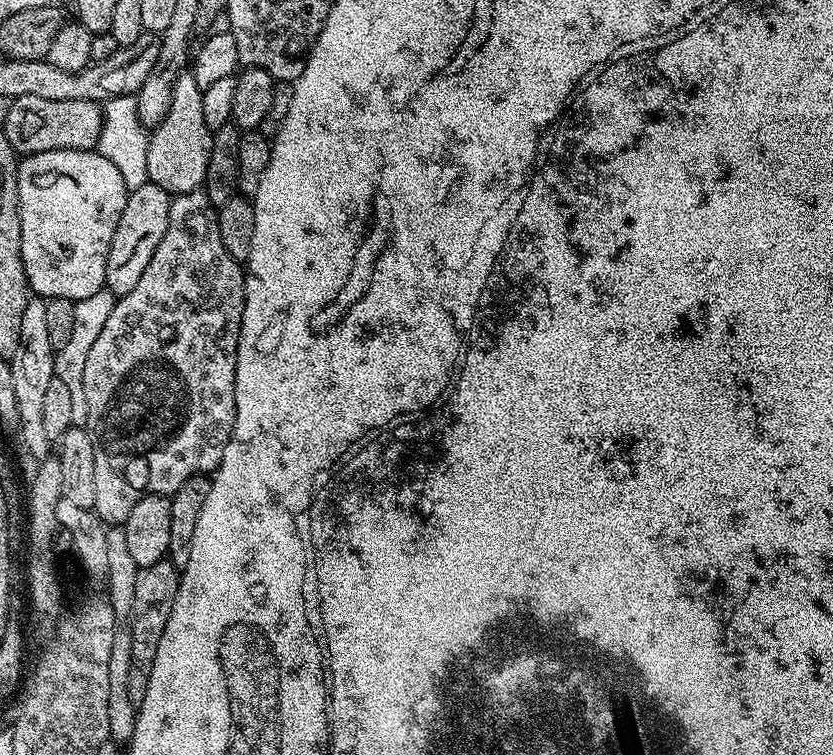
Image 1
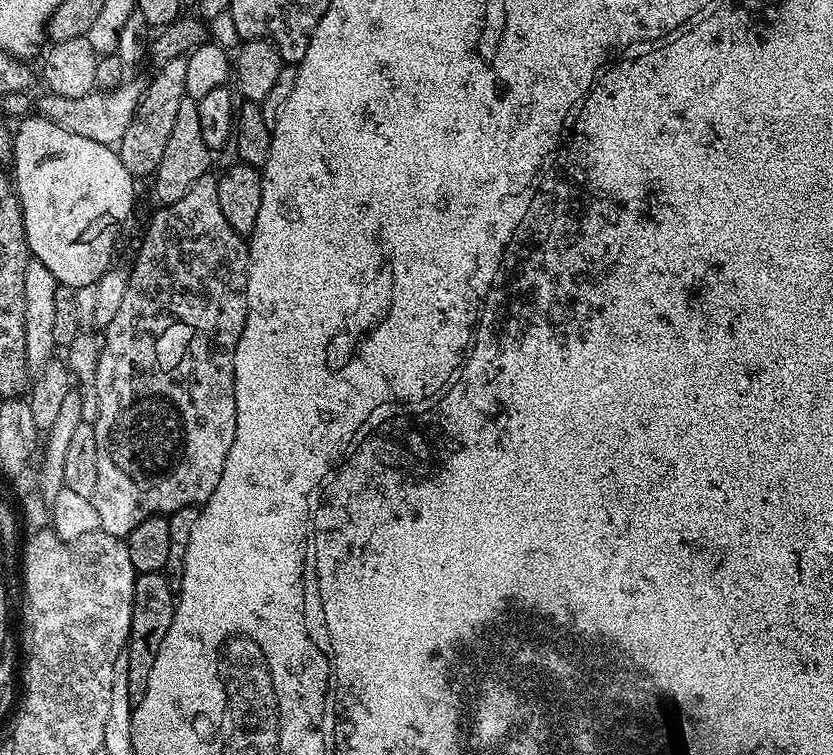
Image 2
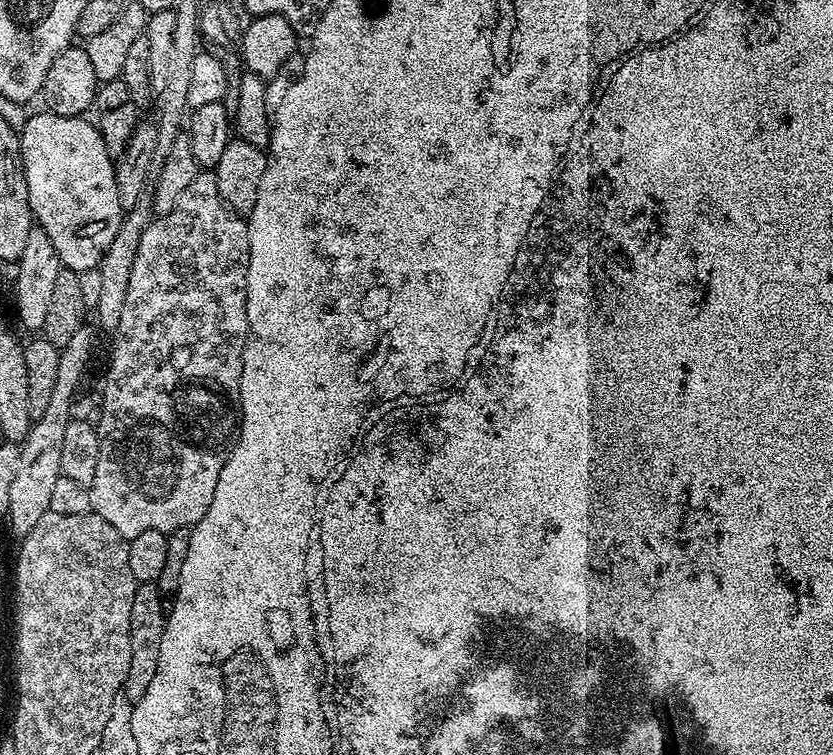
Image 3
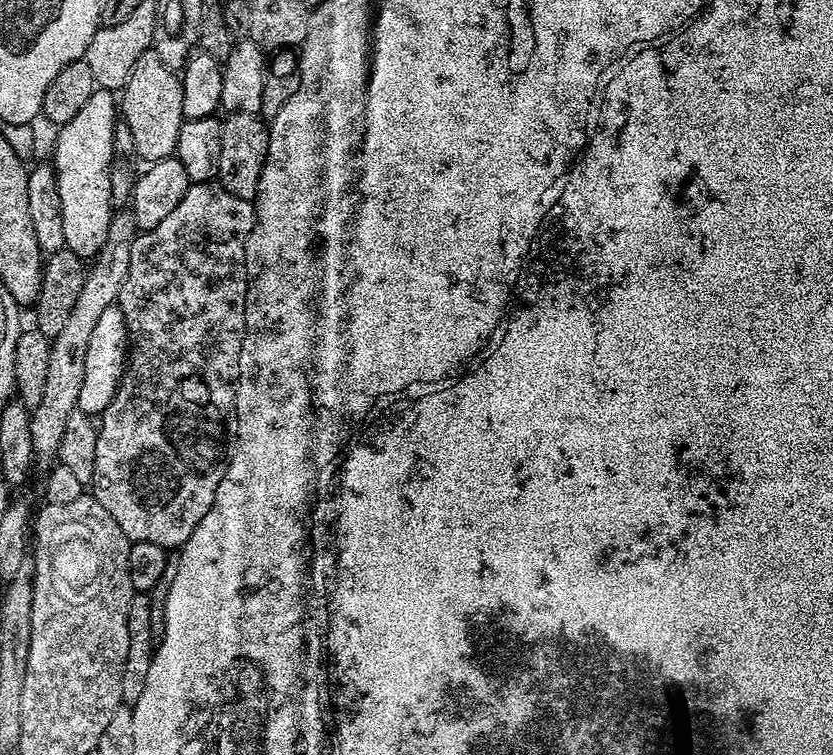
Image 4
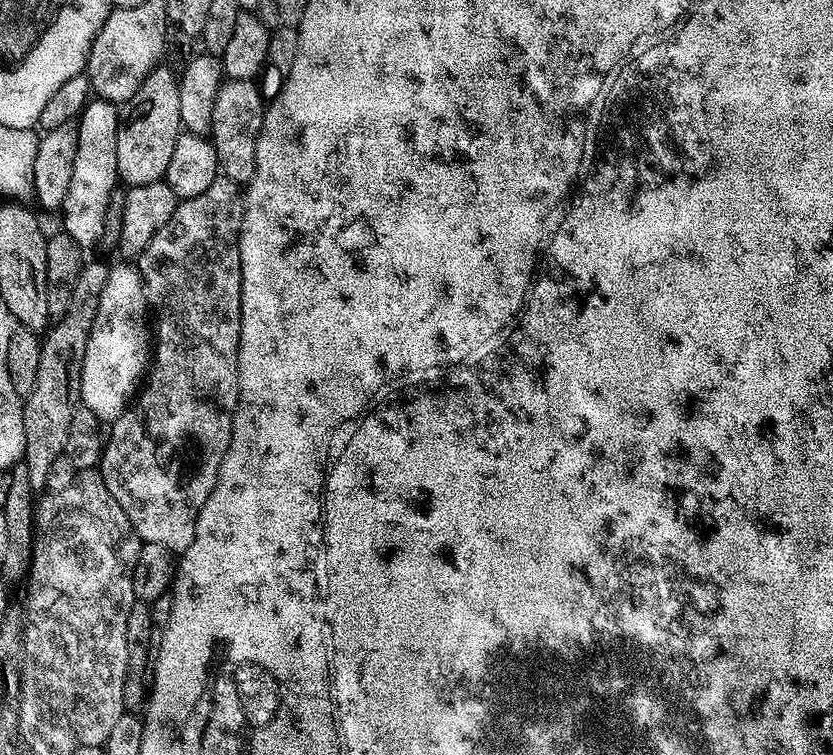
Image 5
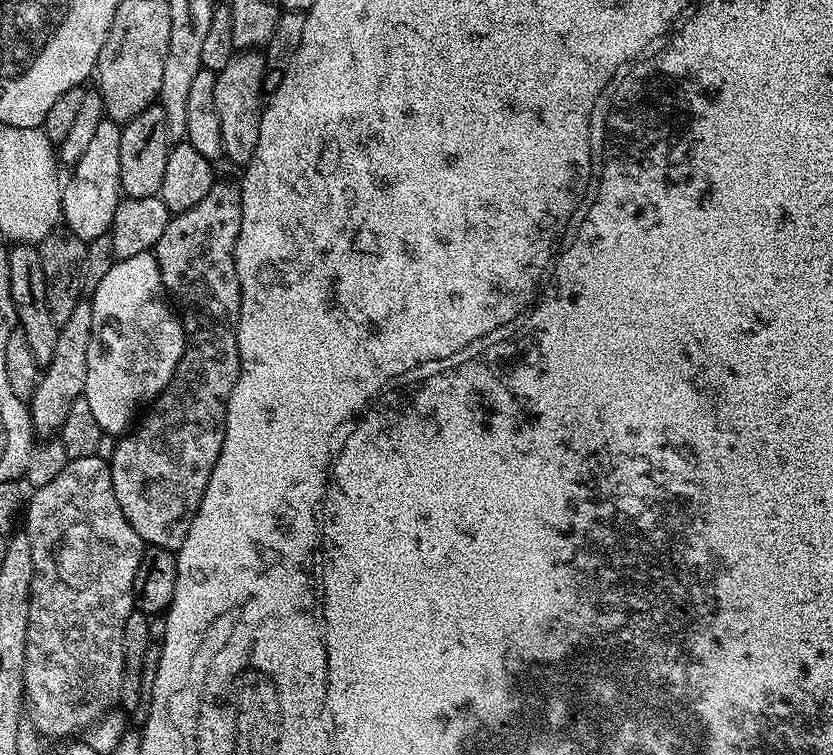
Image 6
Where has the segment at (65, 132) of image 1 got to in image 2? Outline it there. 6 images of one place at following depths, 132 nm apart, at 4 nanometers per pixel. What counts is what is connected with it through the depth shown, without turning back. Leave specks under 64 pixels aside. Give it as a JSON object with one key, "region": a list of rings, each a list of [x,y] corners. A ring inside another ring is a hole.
{"region":[[[143,79],[127,80],[117,84],[115,88],[82,94],[82,98],[44,94],[38,100],[39,115],[62,126],[64,130],[70,130],[72,134],[81,135],[82,138],[90,138],[93,142],[102,142],[109,146],[119,145],[122,134],[126,134],[126,126],[130,126],[130,118],[134,118],[134,110],[138,110],[138,102],[146,87]]]}

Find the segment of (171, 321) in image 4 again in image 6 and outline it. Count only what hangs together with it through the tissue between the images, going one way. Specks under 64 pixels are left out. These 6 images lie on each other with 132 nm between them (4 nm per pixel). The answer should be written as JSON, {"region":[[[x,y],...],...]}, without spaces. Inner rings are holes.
{"region":[[[224,180],[213,183],[210,194],[198,202],[198,206],[190,206],[190,210],[175,213],[169,219],[166,230],[162,230],[162,238],[158,238],[154,255],[158,262],[158,270],[162,274],[165,293],[178,305],[182,313],[184,325],[184,353],[170,378],[170,382],[160,392],[159,396],[152,401],[150,407],[143,413],[144,421],[137,423],[127,434],[115,441],[116,449],[110,455],[112,466],[112,481],[114,482],[114,494],[118,498],[118,506],[122,506],[122,514],[126,514],[126,522],[134,526],[134,530],[144,539],[145,545],[154,548],[167,548],[179,550],[182,542],[186,542],[186,534],[198,514],[198,506],[202,502],[202,494],[206,494],[206,486],[210,482],[210,474],[214,474],[214,466],[218,462],[218,454],[222,454],[222,442],[226,434],[226,414],[230,394],[240,377],[240,355],[238,354],[238,322],[240,321],[240,287],[238,286],[238,274],[236,273],[236,243],[238,242],[238,230],[242,226],[242,194],[239,183]]]}

